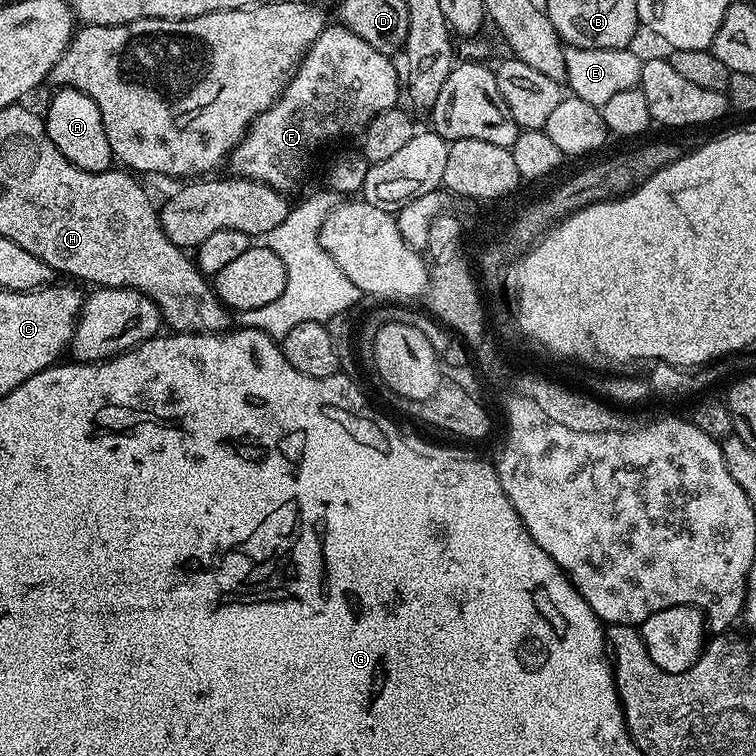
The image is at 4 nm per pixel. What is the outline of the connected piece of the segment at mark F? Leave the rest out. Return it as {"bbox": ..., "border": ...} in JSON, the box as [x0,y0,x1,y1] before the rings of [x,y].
{"bbox":[230,27,402,194],"border":[[[335,27],[322,29],[320,36],[308,47],[307,54],[300,59],[283,94],[265,112],[258,114],[244,137],[238,141],[230,157],[231,171],[235,175],[245,176],[247,180],[261,180],[274,190],[292,194],[308,172],[308,159],[323,144],[340,140],[343,136],[355,137],[363,133],[364,127],[375,116],[382,114],[382,110],[397,107],[399,100],[396,99],[402,96],[402,80],[396,77],[396,68],[388,61],[391,59],[385,53],[374,50],[370,42],[362,42],[362,38],[358,38],[349,28]]]}

